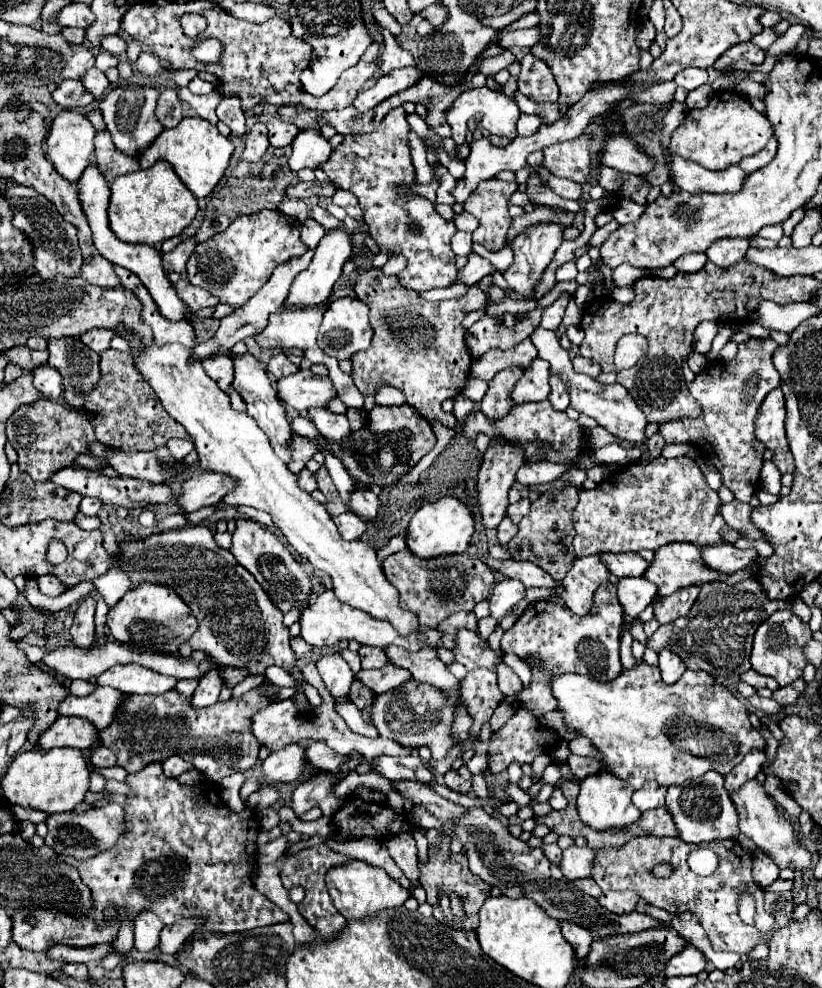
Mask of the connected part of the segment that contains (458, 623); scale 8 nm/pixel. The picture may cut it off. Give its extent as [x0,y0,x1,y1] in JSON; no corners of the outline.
[438,612,478,632]

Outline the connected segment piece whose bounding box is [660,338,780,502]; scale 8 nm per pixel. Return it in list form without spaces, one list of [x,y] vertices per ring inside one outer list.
[[[750,338],[738,344],[738,354],[730,362],[710,362],[688,384],[690,394],[702,404],[702,414],[696,420],[674,420],[660,426],[666,444],[694,444],[700,456],[714,464],[722,474],[722,484],[728,486],[736,500],[750,502],[758,490],[762,454],[756,452],[752,442],[754,418],[764,396],[780,386],[780,374],[772,364],[772,352],[778,344],[772,338]]]

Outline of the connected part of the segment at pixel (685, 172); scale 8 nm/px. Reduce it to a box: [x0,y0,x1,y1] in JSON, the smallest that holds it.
[668,154,746,194]

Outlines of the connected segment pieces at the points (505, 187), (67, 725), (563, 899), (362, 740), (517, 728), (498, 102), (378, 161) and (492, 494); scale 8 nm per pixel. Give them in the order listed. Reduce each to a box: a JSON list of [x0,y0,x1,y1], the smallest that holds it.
[[464,180,518,252],[38,716,98,750],[392,780,666,936],[252,692,414,760],[488,708,556,774],[446,86,520,144],[320,106,456,292],[478,440,524,530]]

